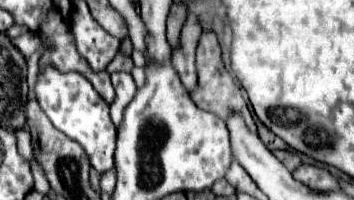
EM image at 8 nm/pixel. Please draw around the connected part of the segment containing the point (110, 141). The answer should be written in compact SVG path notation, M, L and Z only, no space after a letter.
M47 64L37 72L35 96L51 124L83 146L93 168L99 174L105 174L113 168L115 124L109 116L109 104L95 92L95 88L87 82L85 76L81 76L79 72L61 72L55 66Z

